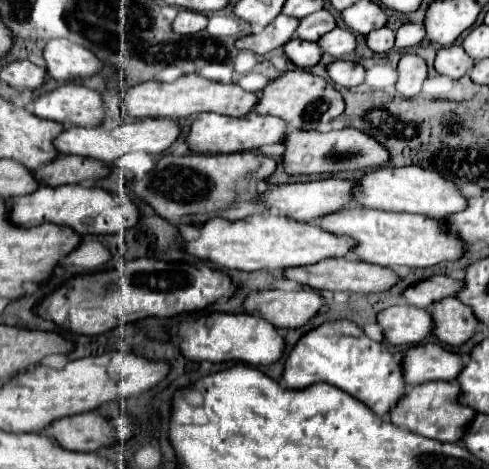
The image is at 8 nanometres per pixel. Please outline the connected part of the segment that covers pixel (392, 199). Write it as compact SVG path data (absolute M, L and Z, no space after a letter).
M378 167L372 169L360 185L360 195L354 195L354 199L360 205L372 207L372 209L386 209L386 211L404 211L404 213L420 213L430 215L434 219L448 219L454 213L464 211L468 205L466 197L458 191L458 187L438 175L436 171L422 169L422 167Z

